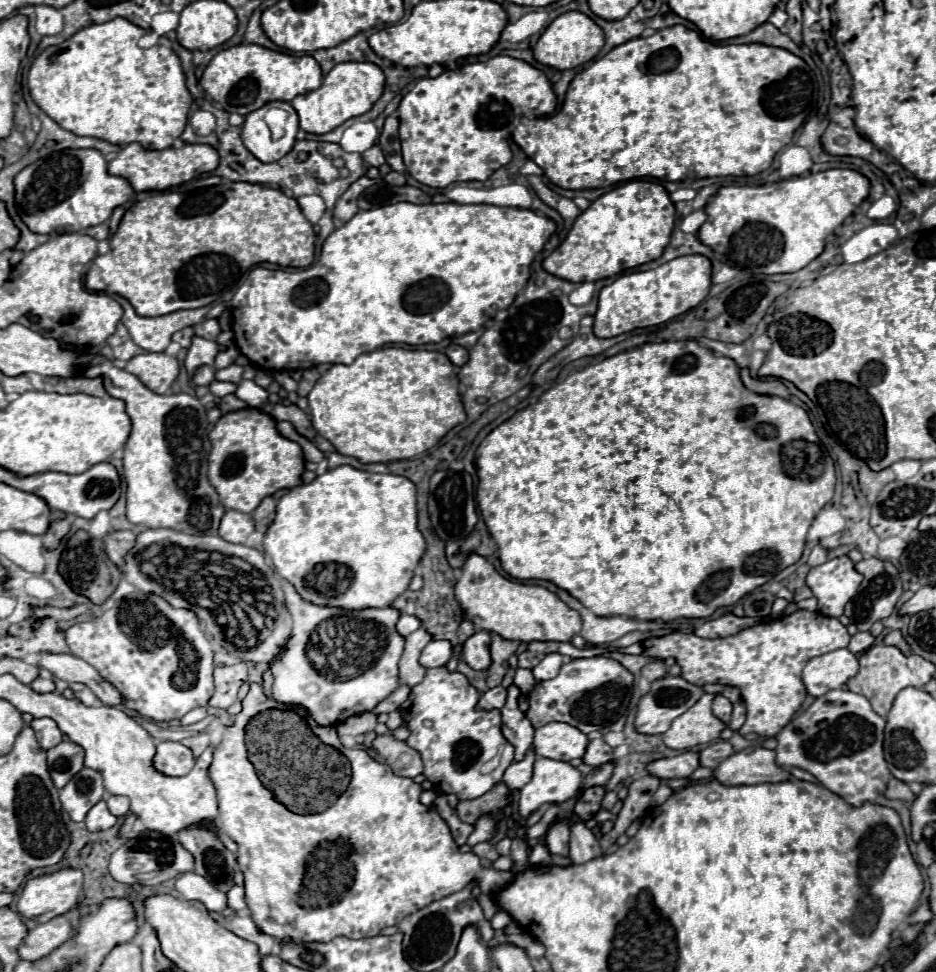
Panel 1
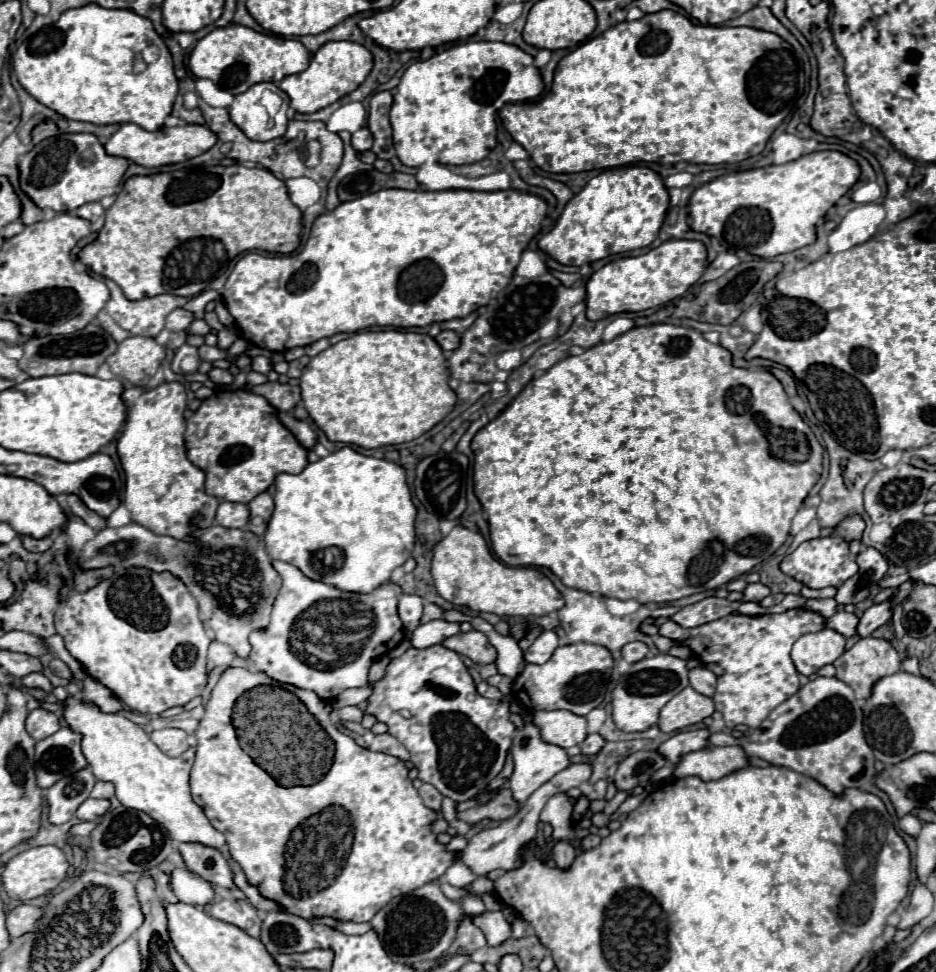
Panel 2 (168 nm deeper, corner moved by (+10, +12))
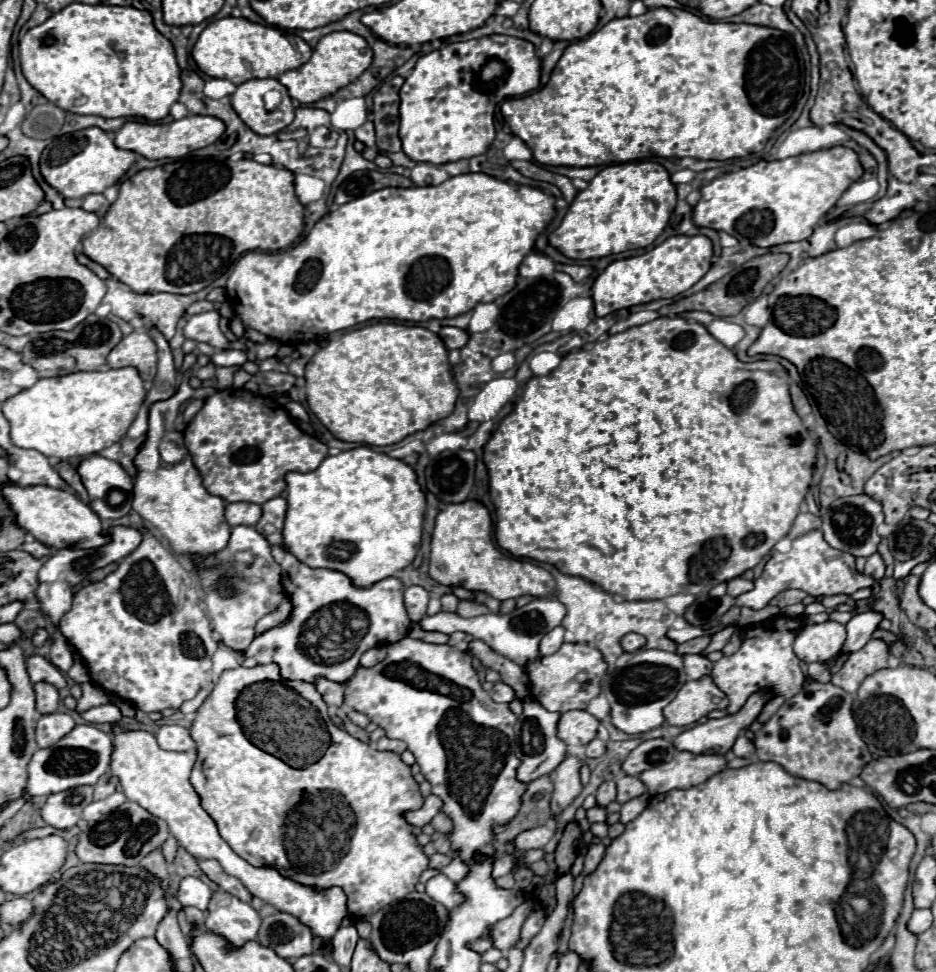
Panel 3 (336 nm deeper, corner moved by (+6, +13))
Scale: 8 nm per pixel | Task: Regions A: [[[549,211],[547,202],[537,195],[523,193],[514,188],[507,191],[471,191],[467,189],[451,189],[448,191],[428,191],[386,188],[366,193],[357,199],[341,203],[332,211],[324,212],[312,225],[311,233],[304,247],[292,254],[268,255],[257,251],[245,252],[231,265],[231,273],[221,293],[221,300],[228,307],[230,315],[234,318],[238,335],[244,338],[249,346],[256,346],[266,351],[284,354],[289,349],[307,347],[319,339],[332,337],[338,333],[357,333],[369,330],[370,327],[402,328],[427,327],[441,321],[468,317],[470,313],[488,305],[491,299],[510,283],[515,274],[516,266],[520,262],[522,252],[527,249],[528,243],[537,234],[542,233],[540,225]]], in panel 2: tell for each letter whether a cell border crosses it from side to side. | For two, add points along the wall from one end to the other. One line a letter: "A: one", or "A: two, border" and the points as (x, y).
A: one

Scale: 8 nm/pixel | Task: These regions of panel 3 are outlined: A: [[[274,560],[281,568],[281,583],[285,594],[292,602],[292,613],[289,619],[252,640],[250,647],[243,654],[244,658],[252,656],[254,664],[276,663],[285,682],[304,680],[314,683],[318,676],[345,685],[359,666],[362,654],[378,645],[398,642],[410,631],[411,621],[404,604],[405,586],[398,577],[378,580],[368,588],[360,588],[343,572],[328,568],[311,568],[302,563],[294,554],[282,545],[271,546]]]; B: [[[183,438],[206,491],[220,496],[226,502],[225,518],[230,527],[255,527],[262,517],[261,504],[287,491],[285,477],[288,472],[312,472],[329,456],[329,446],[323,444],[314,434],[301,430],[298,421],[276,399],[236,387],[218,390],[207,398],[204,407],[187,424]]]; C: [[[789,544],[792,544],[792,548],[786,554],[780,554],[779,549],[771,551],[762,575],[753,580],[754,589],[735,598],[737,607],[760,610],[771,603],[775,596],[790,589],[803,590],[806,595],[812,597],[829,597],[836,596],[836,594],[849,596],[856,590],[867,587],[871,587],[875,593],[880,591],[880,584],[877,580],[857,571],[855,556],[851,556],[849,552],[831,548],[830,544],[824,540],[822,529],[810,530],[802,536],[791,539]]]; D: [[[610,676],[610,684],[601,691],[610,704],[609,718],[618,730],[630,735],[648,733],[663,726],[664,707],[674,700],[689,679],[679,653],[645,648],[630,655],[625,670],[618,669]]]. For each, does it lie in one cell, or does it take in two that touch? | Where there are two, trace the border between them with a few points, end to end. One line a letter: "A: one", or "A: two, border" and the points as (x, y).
A: one
B: two, border (226, 503), (249, 501), (260, 505)
C: one
D: one

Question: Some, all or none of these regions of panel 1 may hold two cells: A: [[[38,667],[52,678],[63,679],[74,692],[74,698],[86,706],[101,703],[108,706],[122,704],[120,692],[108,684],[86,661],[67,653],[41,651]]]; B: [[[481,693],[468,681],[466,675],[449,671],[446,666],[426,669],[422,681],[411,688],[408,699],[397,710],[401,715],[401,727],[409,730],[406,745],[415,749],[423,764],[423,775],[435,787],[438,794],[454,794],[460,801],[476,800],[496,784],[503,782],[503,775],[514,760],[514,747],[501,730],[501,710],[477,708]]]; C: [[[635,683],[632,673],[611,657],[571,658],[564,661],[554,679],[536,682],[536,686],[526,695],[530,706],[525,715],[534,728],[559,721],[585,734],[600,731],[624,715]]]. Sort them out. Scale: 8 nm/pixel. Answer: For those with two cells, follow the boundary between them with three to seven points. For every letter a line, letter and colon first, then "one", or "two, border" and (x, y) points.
A: two, border (68, 683), (82, 682), (100, 702)
B: one
C: one

